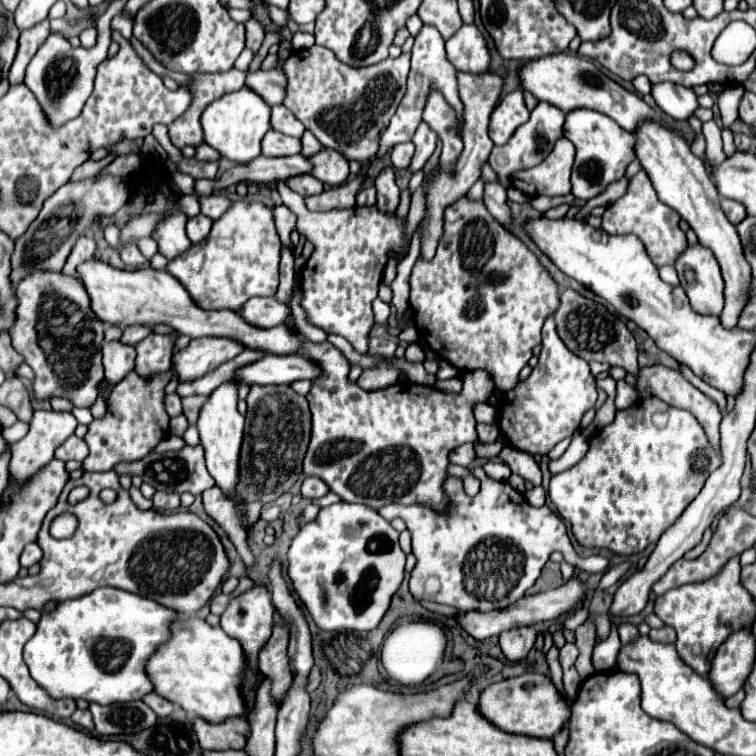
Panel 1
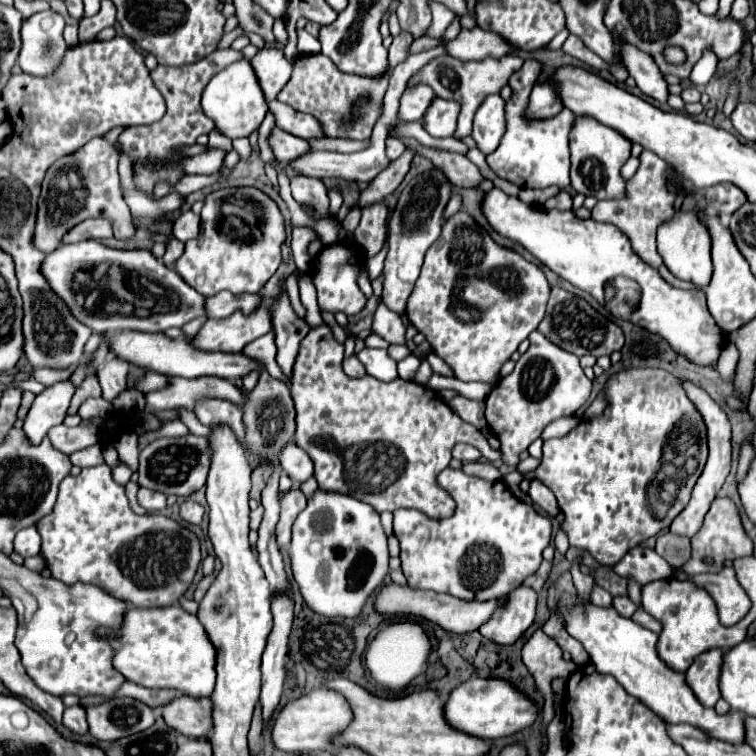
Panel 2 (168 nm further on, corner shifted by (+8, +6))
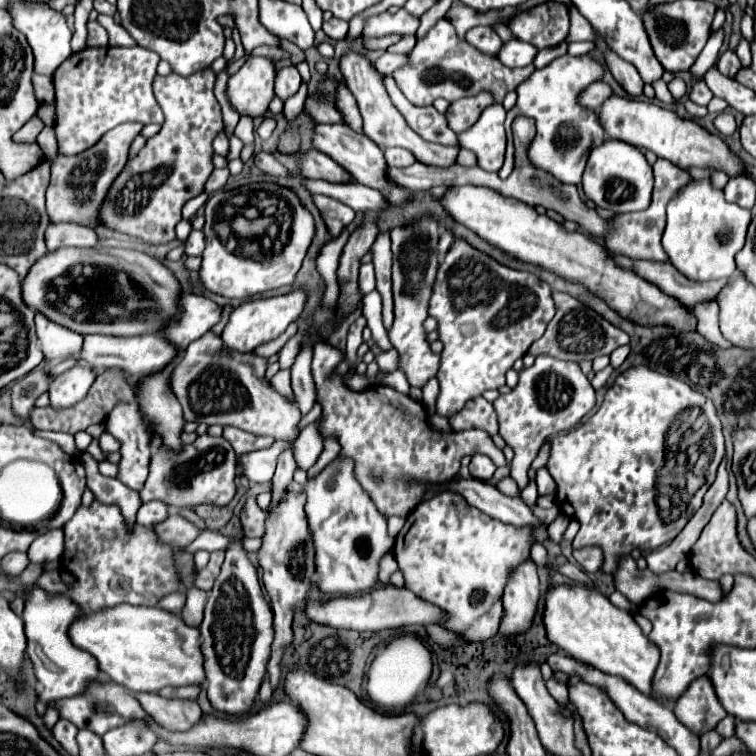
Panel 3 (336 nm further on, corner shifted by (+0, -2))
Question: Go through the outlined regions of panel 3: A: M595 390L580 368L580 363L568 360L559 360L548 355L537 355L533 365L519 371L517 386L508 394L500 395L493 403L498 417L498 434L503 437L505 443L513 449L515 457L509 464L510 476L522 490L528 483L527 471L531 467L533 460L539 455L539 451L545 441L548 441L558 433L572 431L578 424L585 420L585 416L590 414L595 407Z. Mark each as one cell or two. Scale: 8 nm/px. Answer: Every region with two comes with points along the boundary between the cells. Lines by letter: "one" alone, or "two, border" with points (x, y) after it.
A: one

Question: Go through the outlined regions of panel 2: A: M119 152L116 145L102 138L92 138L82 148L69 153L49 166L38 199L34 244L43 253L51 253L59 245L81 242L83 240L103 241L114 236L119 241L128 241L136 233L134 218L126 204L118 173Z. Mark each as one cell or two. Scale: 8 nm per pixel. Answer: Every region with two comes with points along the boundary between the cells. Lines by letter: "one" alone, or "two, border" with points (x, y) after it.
A: two, border (114, 235), (104, 218), (87, 218), (71, 227), (61, 237), (60, 244)

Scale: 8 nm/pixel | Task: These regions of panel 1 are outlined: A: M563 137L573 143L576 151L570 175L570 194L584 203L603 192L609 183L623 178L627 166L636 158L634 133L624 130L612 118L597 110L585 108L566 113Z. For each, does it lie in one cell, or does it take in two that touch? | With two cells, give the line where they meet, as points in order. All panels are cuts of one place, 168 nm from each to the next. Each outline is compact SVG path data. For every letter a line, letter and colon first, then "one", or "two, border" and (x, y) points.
A: one

